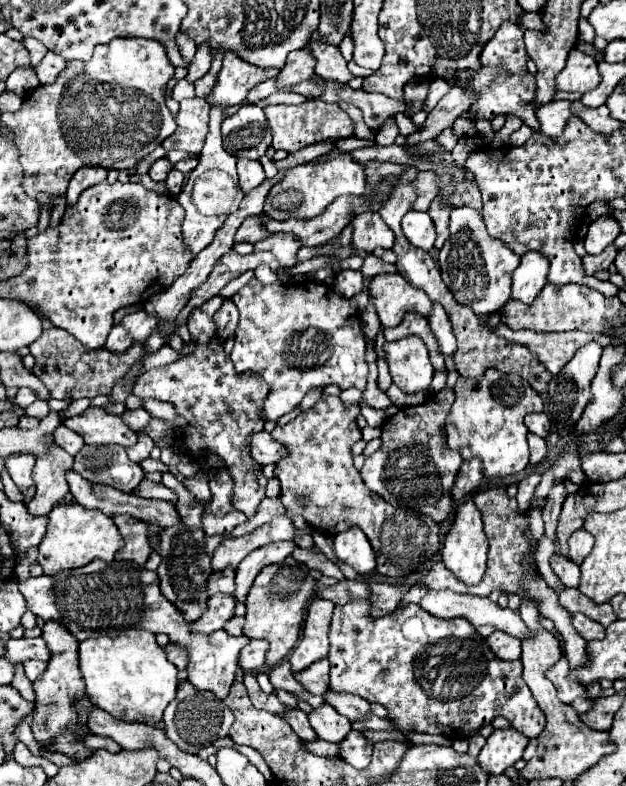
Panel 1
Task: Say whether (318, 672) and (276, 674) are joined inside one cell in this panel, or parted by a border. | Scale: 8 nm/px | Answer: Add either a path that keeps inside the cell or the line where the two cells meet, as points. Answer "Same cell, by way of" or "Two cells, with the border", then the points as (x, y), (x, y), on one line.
Two cells, with the border (295, 673), (295, 677), (303, 684), (303, 687), (306, 688), (308, 692), (311, 692), (315, 695), (325, 695)

